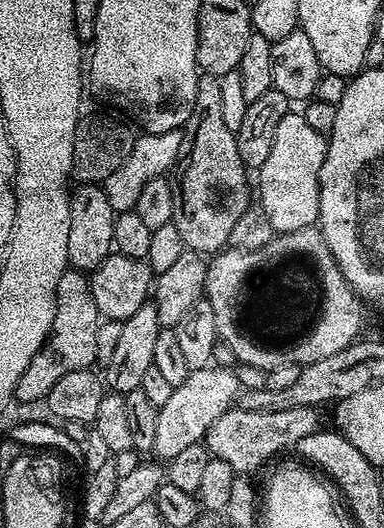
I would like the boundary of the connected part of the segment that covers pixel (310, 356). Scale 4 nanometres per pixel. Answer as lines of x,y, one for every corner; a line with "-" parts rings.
320,227
304,228
303,230
293,230
291,232
282,232
274,235
269,243
269,256
277,256
277,252
309,252
317,264
321,264
321,276
325,276
325,316
321,316
321,324
317,324
317,332
301,344
301,348
293,348
289,356
281,356
281,352
261,352
261,348
253,348
249,340
241,340
233,328
229,328
229,304
225,304
225,296
233,296
237,292
237,284
241,284
241,276
245,276
245,268
253,264
253,260
261,260
261,256
241,256
244,247
229,246
216,253
208,261
205,269
205,291
204,299
209,300
211,309
215,312
215,322
217,323
217,335
220,343
230,348
233,359
237,364
246,364
247,366
257,367
263,372
279,370
279,366
284,364
307,365
311,362
319,362
319,358
328,358
330,354
339,354
354,340
362,335
365,328
365,308
360,296
349,287
347,278
339,270
331,250
327,250
327,242
323,238

